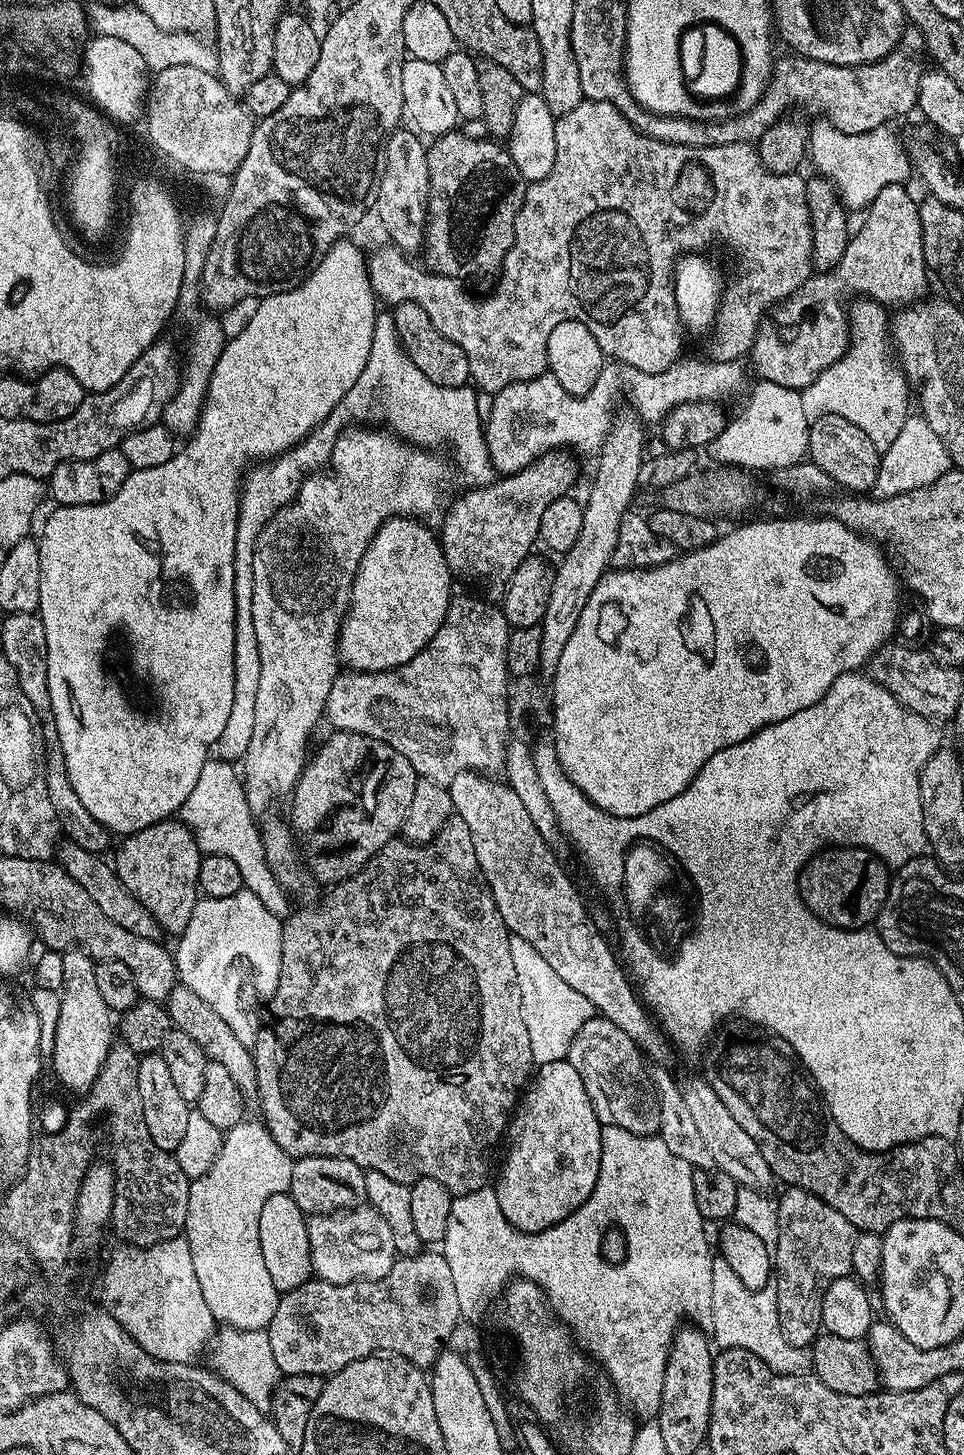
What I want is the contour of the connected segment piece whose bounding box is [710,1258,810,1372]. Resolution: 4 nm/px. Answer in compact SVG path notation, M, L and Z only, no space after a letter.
M722 1258L713 1259L712 1277L714 1278L714 1306L712 1307L711 1335L716 1335L715 1343L721 1349L741 1348L750 1350L762 1362L766 1362L776 1372L803 1372L809 1367L810 1352L808 1348L799 1348L789 1344L782 1334L778 1320L778 1294L776 1277L768 1274L757 1288L751 1288L737 1269Z

